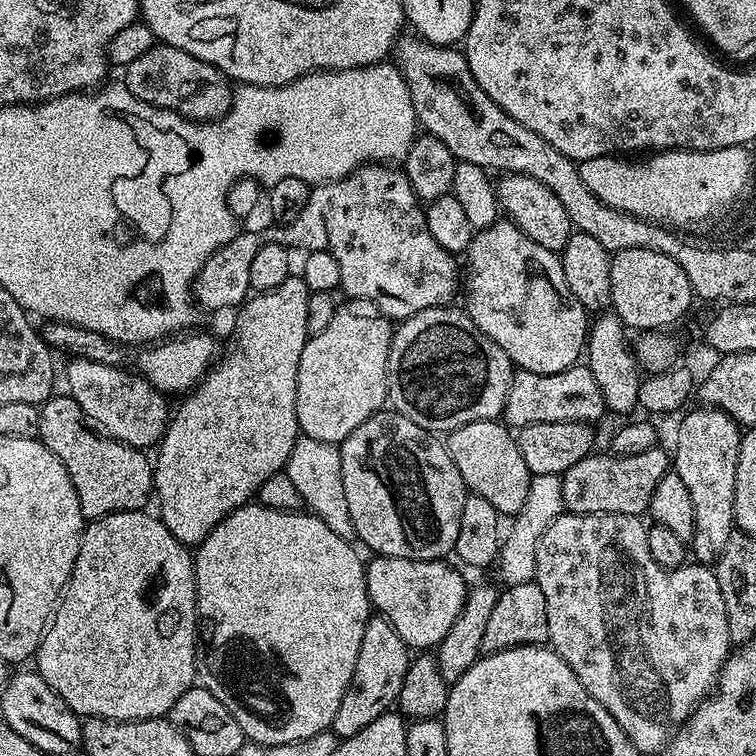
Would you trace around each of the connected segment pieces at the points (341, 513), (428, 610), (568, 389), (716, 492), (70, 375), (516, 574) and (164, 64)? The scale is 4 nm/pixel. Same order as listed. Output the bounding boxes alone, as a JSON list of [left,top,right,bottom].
[[286,435,355,541],[366,555,469,650],[502,366,606,430],[674,407,742,562],[62,358,170,450],[498,475,565,587],[123,43,233,122]]

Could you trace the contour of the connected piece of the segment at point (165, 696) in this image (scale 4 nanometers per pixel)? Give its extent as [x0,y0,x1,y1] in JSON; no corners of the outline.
[34,510,198,720]

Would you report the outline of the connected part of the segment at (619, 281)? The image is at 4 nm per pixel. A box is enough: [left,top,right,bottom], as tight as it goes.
[610,248,694,330]

